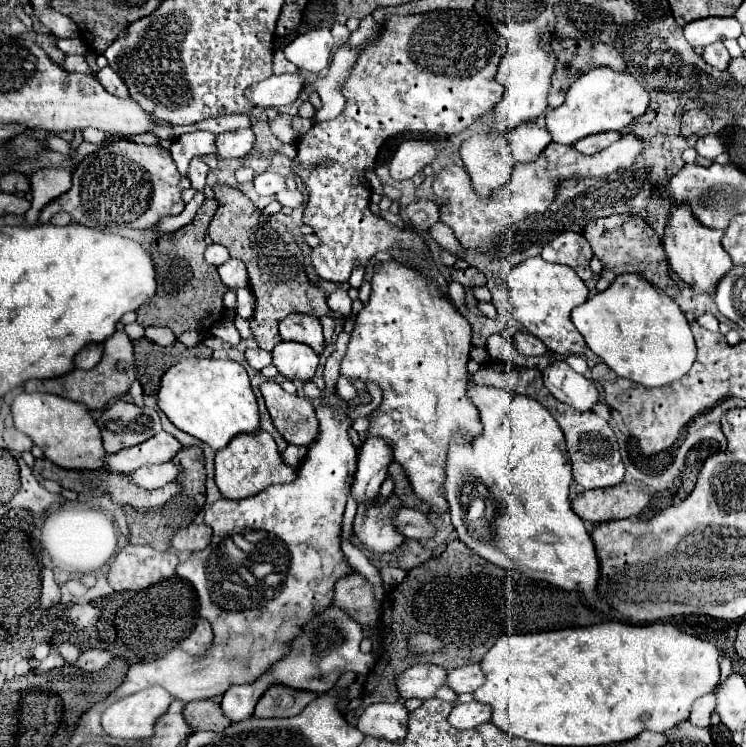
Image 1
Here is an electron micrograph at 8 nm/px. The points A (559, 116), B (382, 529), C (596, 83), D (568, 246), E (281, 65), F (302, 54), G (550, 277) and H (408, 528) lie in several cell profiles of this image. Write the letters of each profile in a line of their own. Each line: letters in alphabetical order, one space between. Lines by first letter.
A C
B
D
E
F
G
H

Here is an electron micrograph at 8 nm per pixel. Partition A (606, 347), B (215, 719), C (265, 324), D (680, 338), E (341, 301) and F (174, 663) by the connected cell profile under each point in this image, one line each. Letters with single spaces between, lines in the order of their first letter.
A D
B
C
E
F

